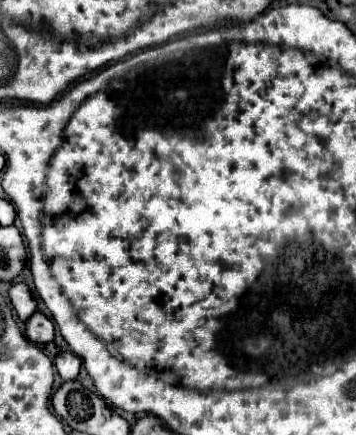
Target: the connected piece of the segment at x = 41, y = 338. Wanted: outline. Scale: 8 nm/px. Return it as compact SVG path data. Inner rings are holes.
M36 311L28 321L26 321L26 335L32 343L50 343L54 339L54 323L42 315L40 311Z

